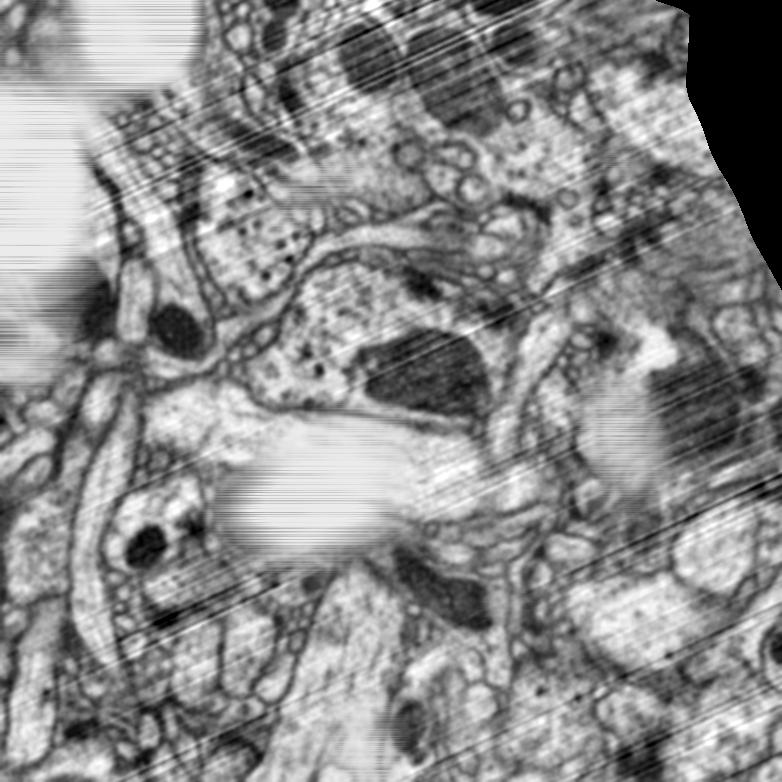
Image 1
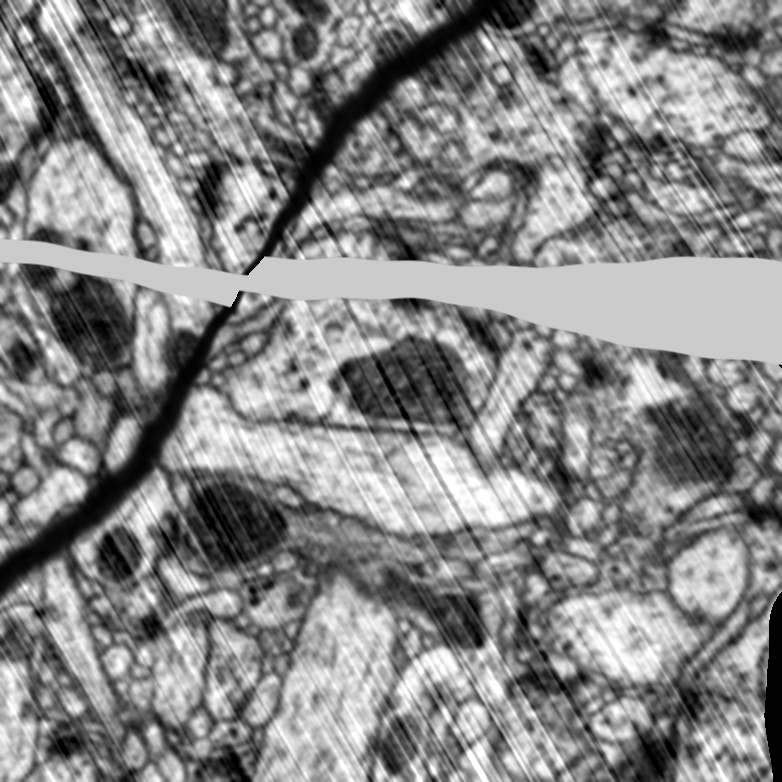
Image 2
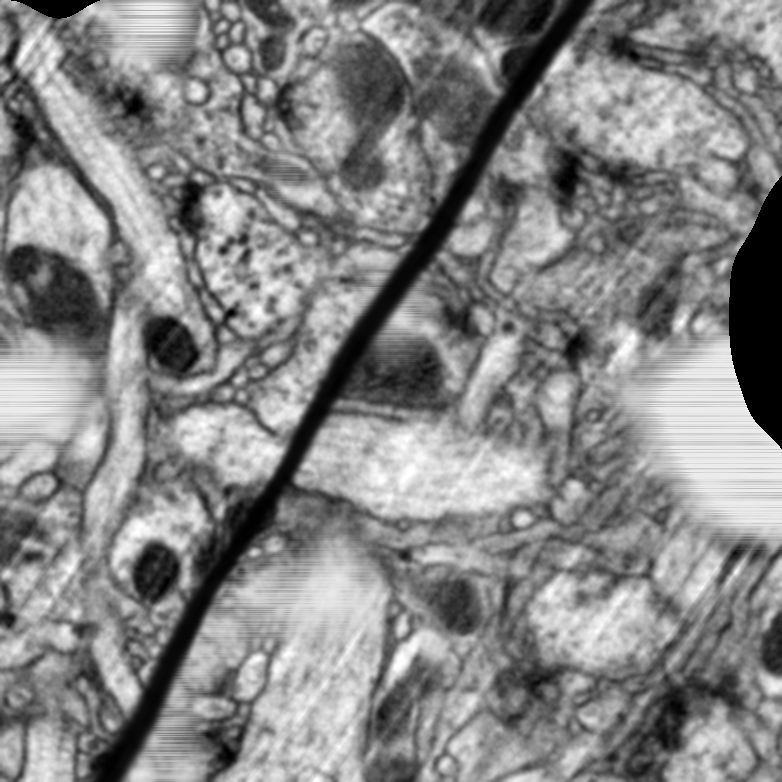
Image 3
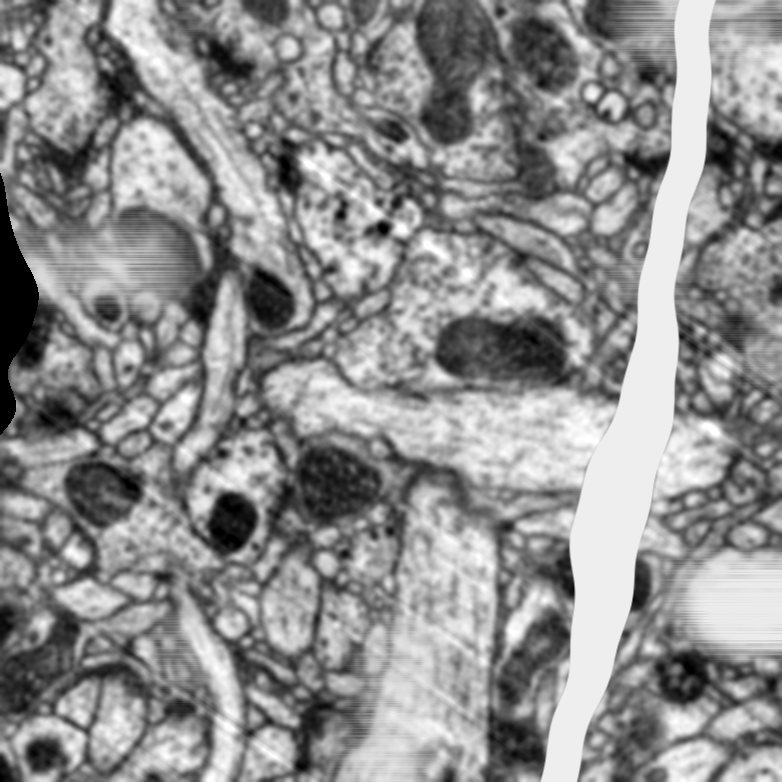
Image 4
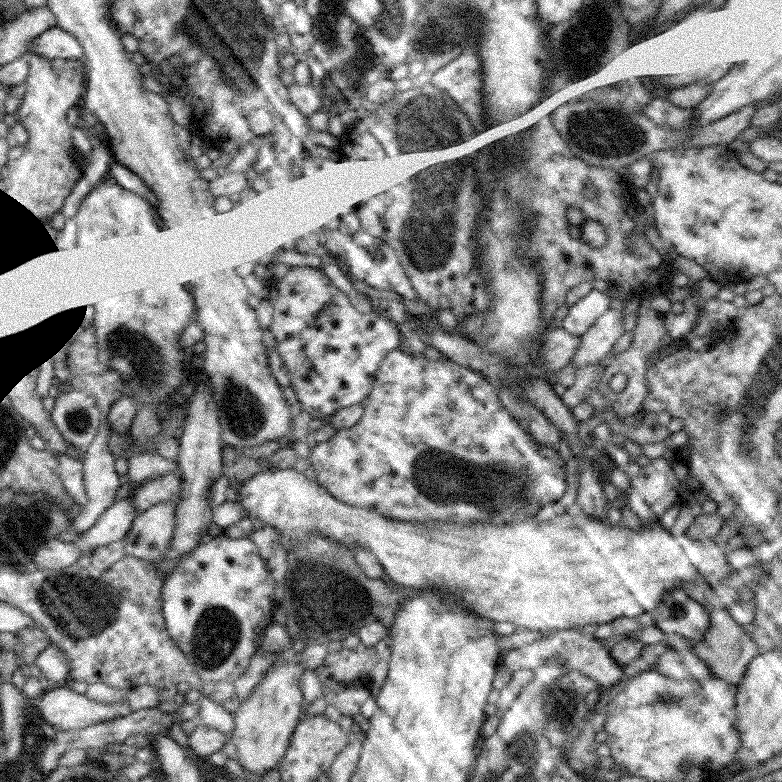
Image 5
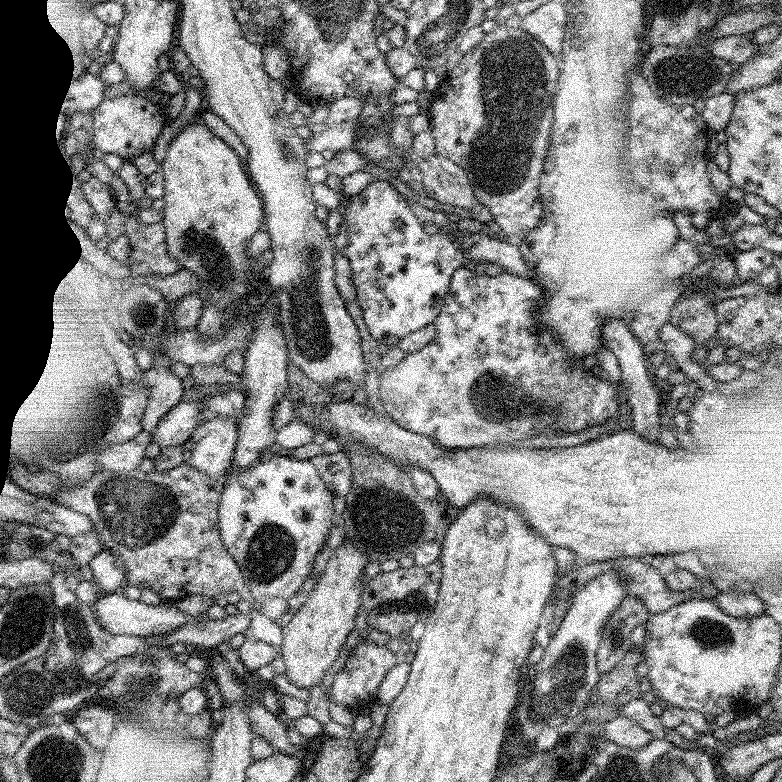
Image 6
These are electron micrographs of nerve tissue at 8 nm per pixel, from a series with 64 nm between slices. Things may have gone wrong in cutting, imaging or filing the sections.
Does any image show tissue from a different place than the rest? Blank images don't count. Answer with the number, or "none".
none

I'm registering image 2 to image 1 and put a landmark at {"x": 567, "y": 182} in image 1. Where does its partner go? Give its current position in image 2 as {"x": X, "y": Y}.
{"x": 559, "y": 148}

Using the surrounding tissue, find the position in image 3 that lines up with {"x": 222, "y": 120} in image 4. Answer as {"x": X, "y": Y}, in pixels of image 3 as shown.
{"x": 126, "y": 161}

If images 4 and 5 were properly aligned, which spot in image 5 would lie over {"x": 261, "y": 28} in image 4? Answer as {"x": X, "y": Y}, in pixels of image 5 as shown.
{"x": 235, "y": 101}

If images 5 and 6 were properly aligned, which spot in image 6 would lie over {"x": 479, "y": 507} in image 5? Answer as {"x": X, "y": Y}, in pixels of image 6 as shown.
{"x": 537, "y": 426}

